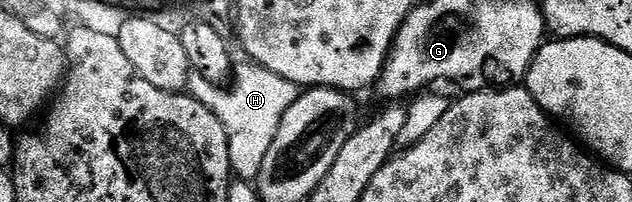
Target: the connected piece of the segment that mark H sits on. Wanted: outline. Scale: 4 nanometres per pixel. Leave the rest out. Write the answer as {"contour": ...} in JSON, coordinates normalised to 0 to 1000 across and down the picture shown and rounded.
{"contour":[[[402,307],[389,312],[370,342],[372,401],[367,406],[366,436],[332,416],[323,376],[309,366],[299,401],[299,455],[309,490],[316,495],[356,634],[362,693],[362,802],[367,856],[377,886],[400,901],[413,861],[413,802],[419,802],[419,762],[426,762],[426,723],[432,723],[432,683],[438,683],[438,644],[445,624],[445,584],[451,574],[451,545],[457,545],[457,525],[470,495],[476,441],[473,421],[457,406],[457,386],[445,386],[445,366],[432,366],[432,347],[419,347]]]}

